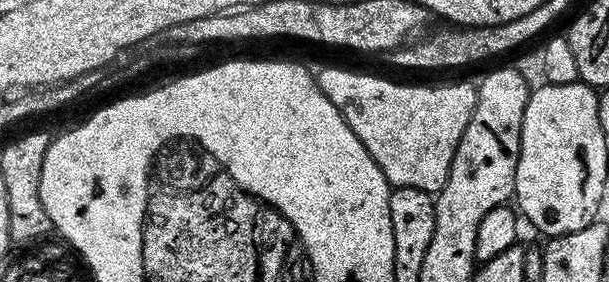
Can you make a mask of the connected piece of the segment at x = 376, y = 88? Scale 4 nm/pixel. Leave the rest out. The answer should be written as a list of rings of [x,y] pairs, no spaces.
[[[327,66],[323,71],[318,71],[317,81],[321,92],[325,92],[327,99],[339,109],[345,124],[349,124],[349,128],[353,128],[353,136],[357,136],[357,140],[361,140],[361,144],[365,144],[365,152],[369,152],[369,156],[373,156],[377,168],[381,168],[385,180],[391,183],[392,187],[417,188],[432,196],[438,195],[439,191],[445,188],[445,184],[449,180],[449,168],[453,164],[453,156],[457,152],[457,144],[461,144],[465,124],[469,124],[469,116],[475,107],[477,90],[474,85],[470,86],[467,82],[451,82],[448,86],[406,86],[403,82],[390,82],[387,78],[378,78],[375,74],[362,74],[359,70],[346,70],[343,66]]]

